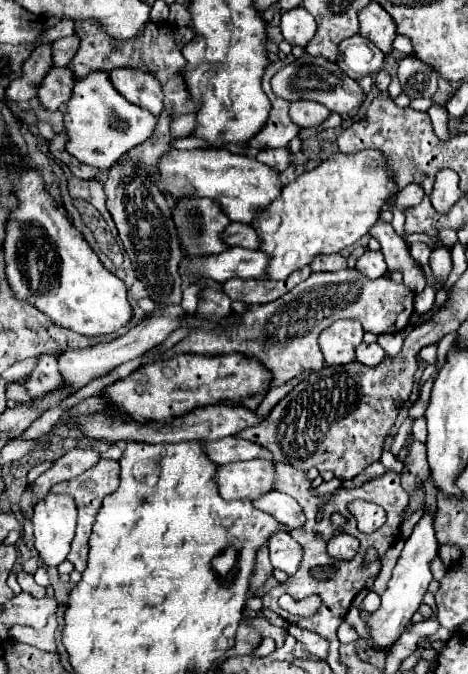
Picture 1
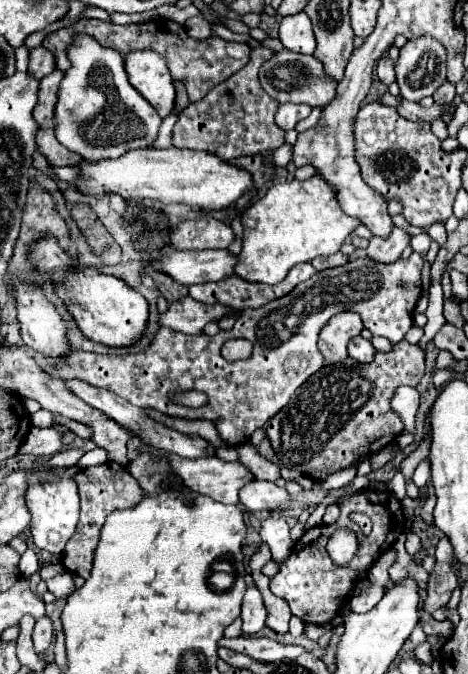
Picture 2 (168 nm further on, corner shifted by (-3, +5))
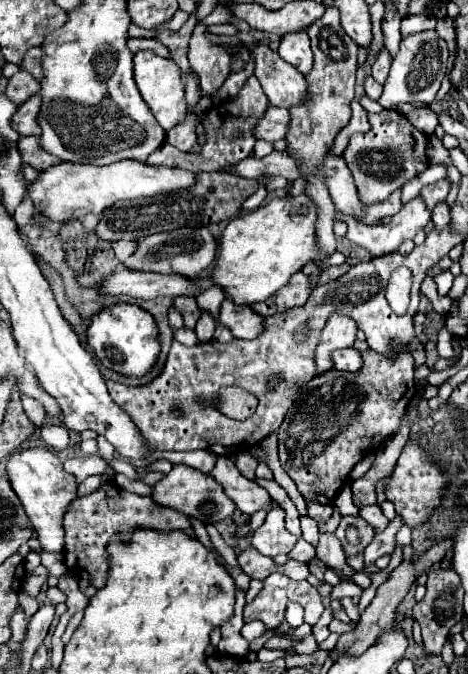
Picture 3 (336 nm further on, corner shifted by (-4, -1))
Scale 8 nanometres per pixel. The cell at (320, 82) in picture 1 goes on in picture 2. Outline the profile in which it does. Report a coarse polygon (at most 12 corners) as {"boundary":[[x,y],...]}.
{"boundary":[[274,53],[258,73],[278,103],[328,105],[336,95],[312,55]]}

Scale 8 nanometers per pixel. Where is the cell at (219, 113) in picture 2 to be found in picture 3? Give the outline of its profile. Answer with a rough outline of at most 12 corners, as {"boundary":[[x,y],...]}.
{"boundary":[[251,75],[203,115],[205,143],[185,153],[167,141],[151,165],[193,173],[247,159],[269,107]]}

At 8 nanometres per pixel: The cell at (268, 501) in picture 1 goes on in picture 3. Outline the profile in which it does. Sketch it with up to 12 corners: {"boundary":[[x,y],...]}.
{"boundary":[[219,457],[219,479],[241,513],[269,507],[269,493],[237,471],[233,457]]}

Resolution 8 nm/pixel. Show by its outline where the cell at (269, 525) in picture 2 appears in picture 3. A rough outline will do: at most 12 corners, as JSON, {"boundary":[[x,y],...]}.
{"boundary":[[281,507],[267,513],[251,545],[267,555],[289,553],[297,537]]}

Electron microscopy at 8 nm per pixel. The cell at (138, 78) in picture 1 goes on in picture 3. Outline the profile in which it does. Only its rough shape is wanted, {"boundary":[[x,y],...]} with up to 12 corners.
{"boundary":[[151,51],[133,57],[135,83],[169,131],[187,115],[181,71]]}

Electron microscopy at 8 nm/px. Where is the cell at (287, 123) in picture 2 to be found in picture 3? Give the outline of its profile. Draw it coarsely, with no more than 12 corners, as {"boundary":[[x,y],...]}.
{"boundary":[[269,107],[255,127],[265,141],[287,135],[289,109]]}

